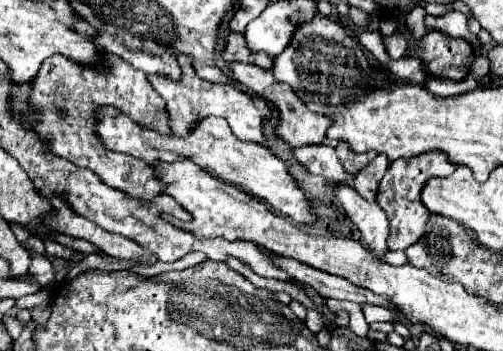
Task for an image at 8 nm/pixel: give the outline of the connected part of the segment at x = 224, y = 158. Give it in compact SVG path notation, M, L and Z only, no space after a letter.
M99 106L96 127L97 137L107 149L129 153L137 159L143 159L149 165L155 159L177 161L181 157L189 157L193 163L197 163L199 167L203 167L211 175L219 177L221 181L225 181L229 185L237 185L241 189L247 189L247 193L251 193L253 197L269 201L269 205L275 211L289 215L293 221L297 221L297 223L313 223L315 221L315 217L309 209L309 201L305 199L303 191L297 187L295 179L287 173L283 161L277 159L271 153L271 149L267 149L259 143L237 139L231 133L227 121L223 121L221 117L205 117L201 121L197 121L195 127L185 137L169 137L169 135L161 135L153 129L145 129L145 127L137 125L119 109Z

